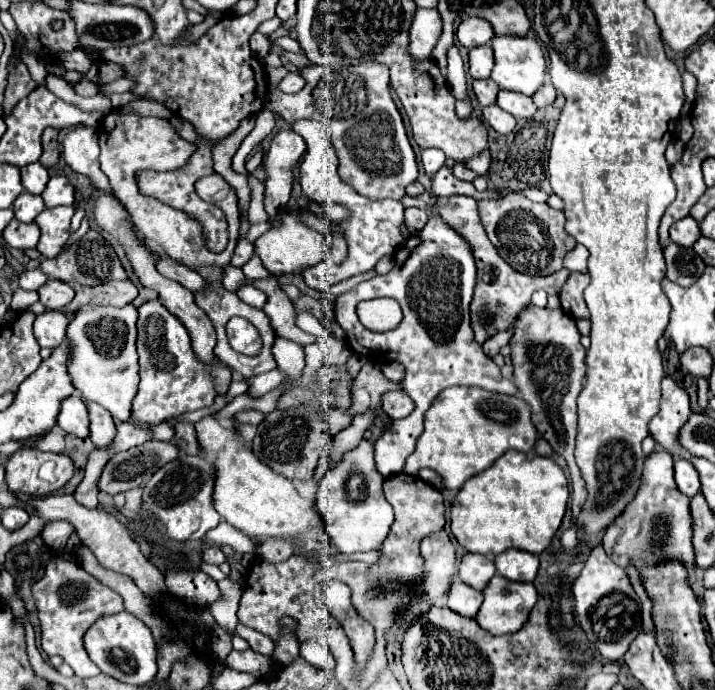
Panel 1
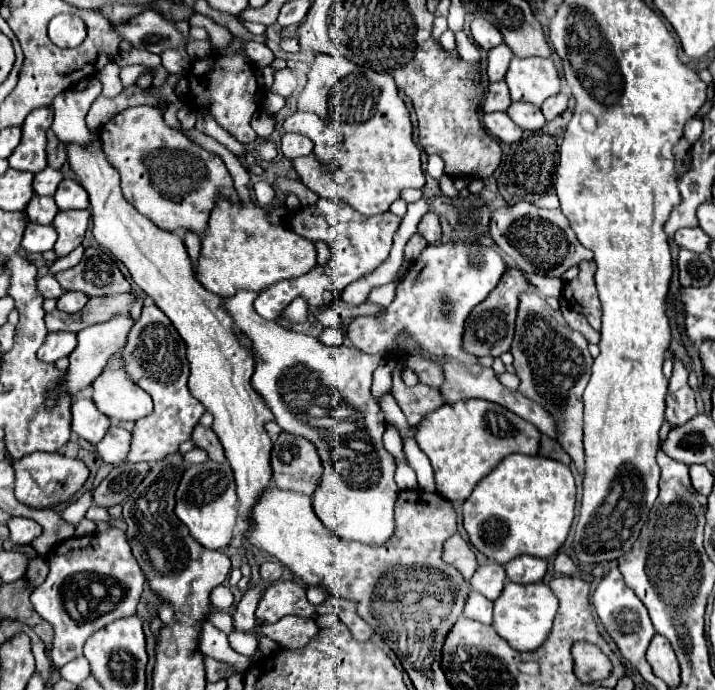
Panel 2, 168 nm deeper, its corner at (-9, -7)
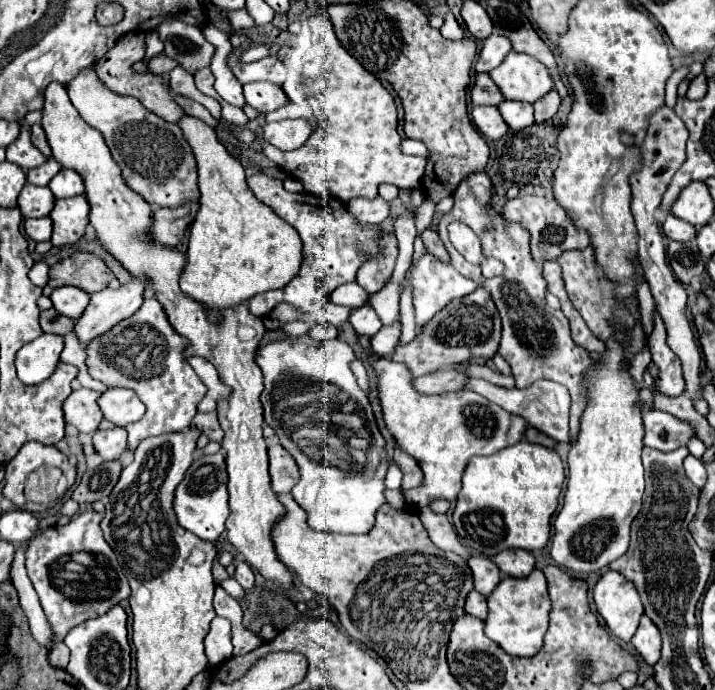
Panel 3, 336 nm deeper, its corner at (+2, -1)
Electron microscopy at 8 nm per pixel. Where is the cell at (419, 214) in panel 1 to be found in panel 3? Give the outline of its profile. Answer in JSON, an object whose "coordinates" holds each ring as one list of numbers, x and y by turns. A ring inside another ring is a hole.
{"coordinates":[[430,227,424,229,420,233,420,239,424,241,428,253,436,255,440,261,448,261,448,253,446,253,446,249,444,249,444,245,442,245,442,241,440,241,440,237,438,237,438,233,434,229,430,229]]}

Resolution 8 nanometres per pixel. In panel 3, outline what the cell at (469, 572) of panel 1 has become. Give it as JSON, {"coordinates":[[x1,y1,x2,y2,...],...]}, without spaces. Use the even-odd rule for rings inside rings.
{"coordinates":[[476,555,468,559,468,565,472,569,472,579,474,579,474,587,482,593,482,595,490,595,494,591,494,587,500,581,500,569,496,567,496,563,484,555]]}

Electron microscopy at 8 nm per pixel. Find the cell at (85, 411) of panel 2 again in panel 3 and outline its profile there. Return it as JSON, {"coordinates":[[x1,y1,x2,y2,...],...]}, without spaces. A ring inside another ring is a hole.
{"coordinates":[[78,389,72,391,70,397,64,401,64,419,66,423,74,425,80,433,94,433,102,421,100,407,96,405,96,399,100,393,90,389]]}

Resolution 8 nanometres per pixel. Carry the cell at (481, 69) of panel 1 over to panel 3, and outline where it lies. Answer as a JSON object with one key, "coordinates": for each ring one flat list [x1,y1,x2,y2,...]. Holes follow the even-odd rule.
{"coordinates":[[492,33,488,39,482,41,482,49,480,49,480,57,478,57,478,63,476,63,476,71,478,73,492,71,494,67,498,67,504,61,504,57,508,55,510,49,512,47,510,47,508,37]]}

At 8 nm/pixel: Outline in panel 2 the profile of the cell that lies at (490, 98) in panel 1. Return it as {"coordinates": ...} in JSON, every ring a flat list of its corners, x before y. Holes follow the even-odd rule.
{"coordinates":[[505,81,491,83,489,91,485,95,485,101,483,101,483,113,507,111,509,105,511,105,511,97,509,97,509,89,507,89]]}

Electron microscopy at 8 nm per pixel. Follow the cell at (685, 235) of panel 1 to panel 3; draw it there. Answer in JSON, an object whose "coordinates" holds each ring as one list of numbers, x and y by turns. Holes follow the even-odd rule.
{"coordinates":[[668,215,664,225,662,225,662,231,668,239,672,241,680,241,680,243,686,243,686,241,692,241,696,237,696,227,674,217,674,215]]}

